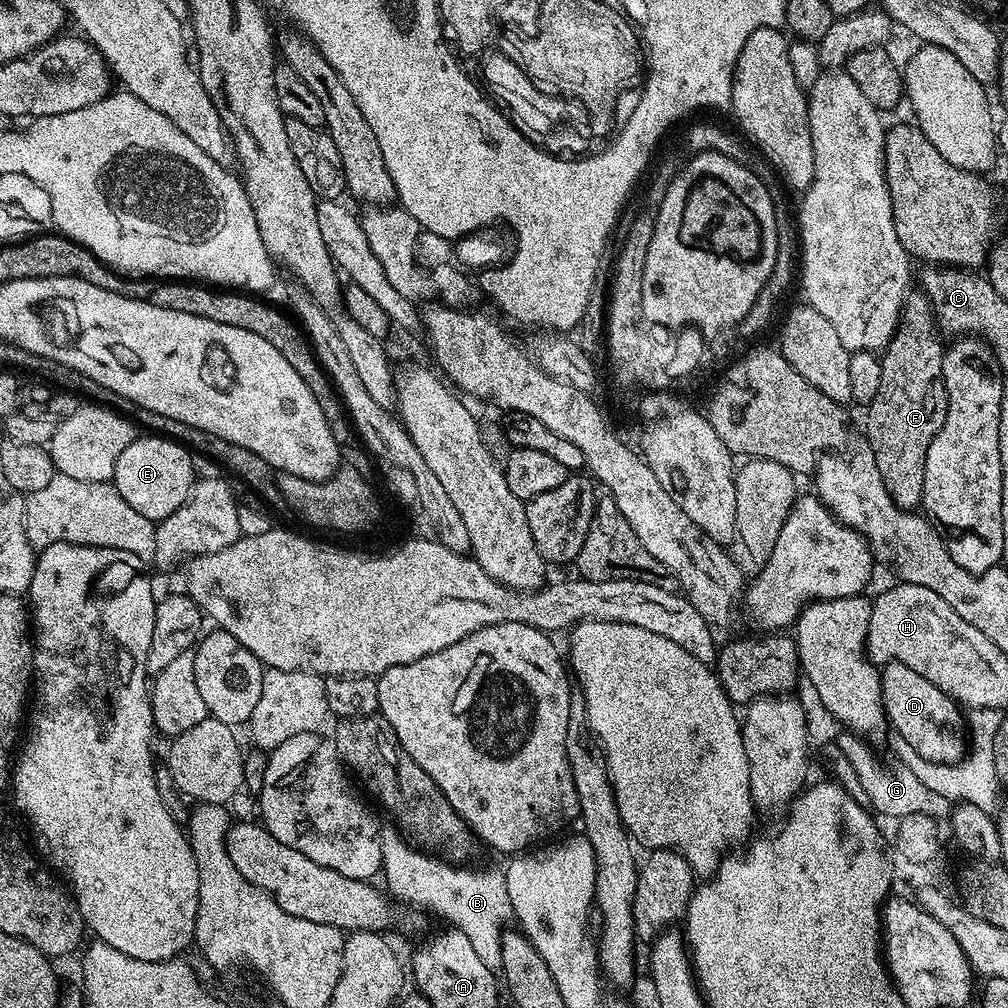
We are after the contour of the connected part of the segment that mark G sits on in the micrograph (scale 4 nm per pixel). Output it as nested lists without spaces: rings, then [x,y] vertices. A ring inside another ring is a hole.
[[[840,730],[836,736],[836,746],[835,749],[852,764],[864,792],[868,793],[869,807],[875,813],[880,812],[892,817],[893,820],[899,820],[912,813],[926,814],[935,820],[947,819],[951,815],[952,802],[949,799],[927,788],[903,763],[894,762],[892,766],[882,764],[871,749],[873,747],[863,737],[847,730]]]

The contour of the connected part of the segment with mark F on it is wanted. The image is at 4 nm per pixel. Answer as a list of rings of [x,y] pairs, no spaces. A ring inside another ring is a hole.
[[[920,290],[909,291],[904,298],[904,311],[900,313],[900,325],[896,327],[896,333],[893,334],[891,342],[888,343],[887,348],[883,349],[882,355],[879,357],[881,381],[878,382],[878,394],[874,394],[874,398],[866,406],[866,412],[868,412],[868,437],[866,437],[866,443],[874,454],[874,462],[878,462],[878,474],[882,474],[882,482],[886,482],[886,490],[890,494],[890,498],[894,498],[894,502],[899,508],[916,510],[921,507],[924,499],[924,479],[926,478],[926,454],[930,450],[930,442],[934,442],[938,430],[942,430],[942,422],[946,422],[948,391],[944,385],[944,375],[942,374],[945,345],[943,343],[940,344],[940,339],[942,339],[942,336],[938,331],[936,317],[932,315],[932,304],[929,302],[928,297]]]

